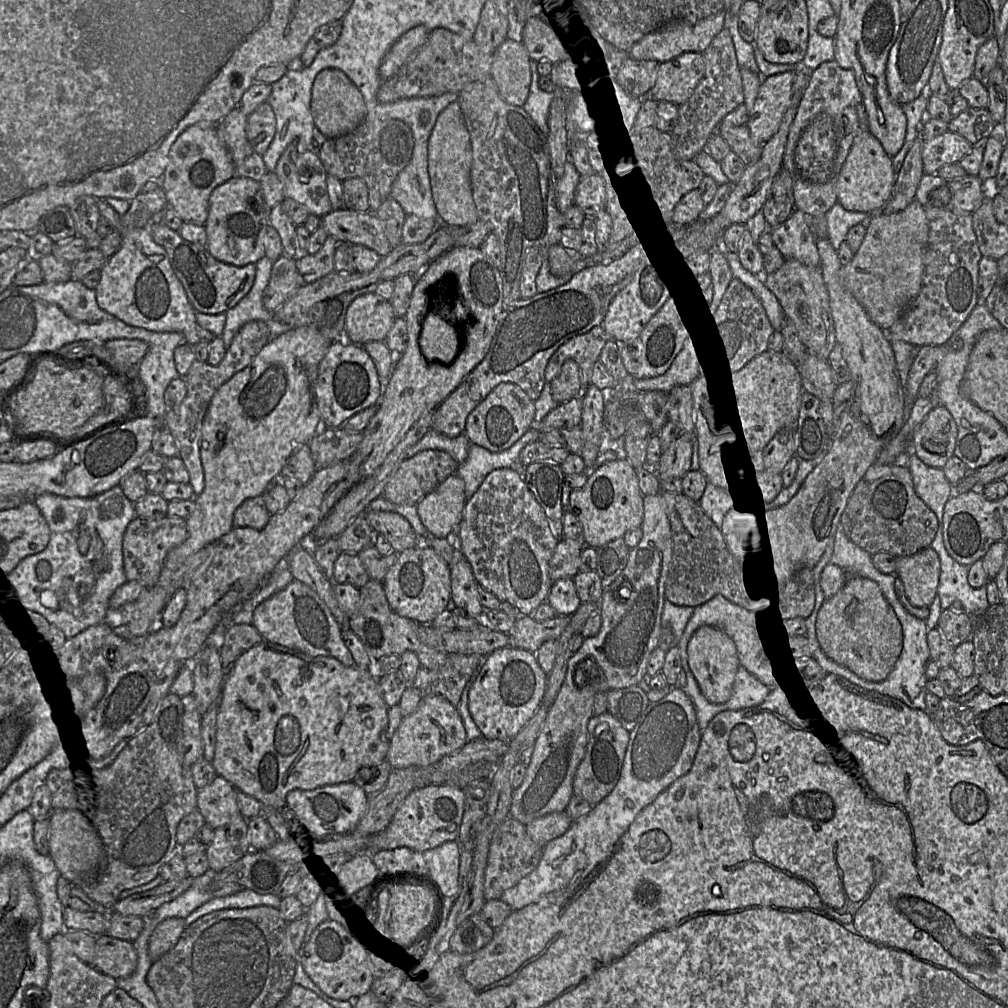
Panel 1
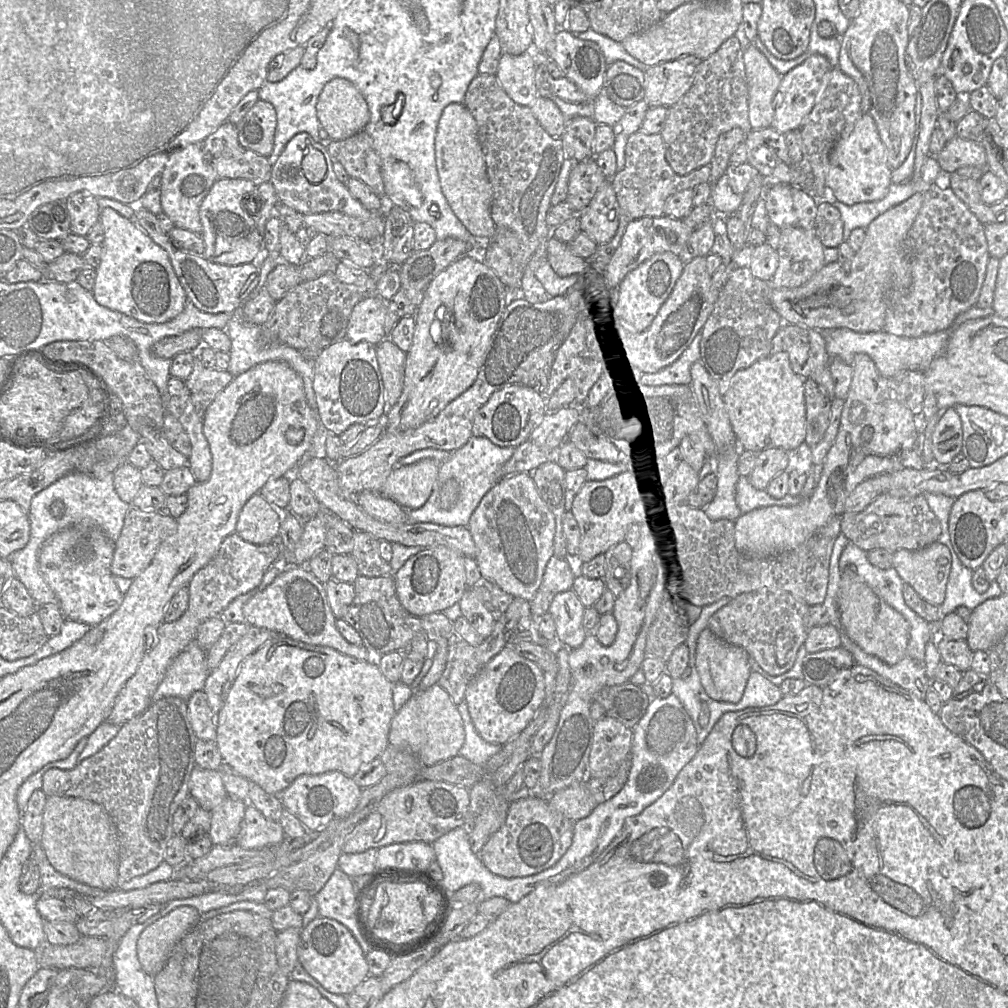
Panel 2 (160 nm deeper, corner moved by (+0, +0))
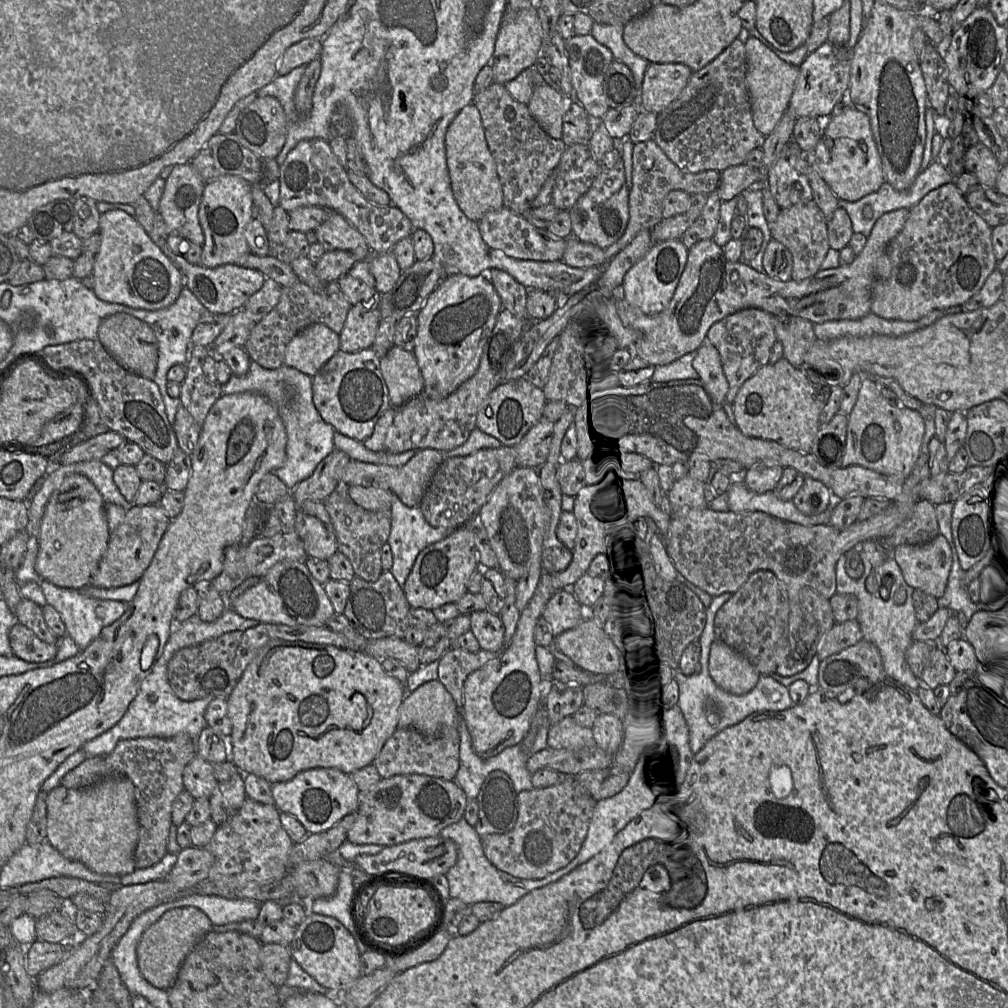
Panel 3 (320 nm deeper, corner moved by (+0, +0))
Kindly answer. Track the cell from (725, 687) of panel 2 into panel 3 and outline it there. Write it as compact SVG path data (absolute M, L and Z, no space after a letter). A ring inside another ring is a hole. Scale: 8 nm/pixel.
M719 639L711 645L708 668L716 685L734 695L751 691L760 677L746 657Z

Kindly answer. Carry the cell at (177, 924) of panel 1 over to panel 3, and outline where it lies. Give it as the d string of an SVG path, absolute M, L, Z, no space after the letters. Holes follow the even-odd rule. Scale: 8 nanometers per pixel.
M182 907L167 911L148 928L137 946L138 967L142 976L154 987L168 991L176 981L185 957L214 926L201 910Z

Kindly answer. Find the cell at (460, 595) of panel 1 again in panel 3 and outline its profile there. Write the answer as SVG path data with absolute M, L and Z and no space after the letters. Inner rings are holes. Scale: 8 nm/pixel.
M488 610L470 614L471 631L477 639L480 649L491 652L502 652L505 646L504 626L498 616Z

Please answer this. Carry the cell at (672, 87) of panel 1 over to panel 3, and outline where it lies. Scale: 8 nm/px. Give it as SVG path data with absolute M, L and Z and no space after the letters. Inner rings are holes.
M649 63L639 92L640 111L663 111L679 96L692 73L682 63Z

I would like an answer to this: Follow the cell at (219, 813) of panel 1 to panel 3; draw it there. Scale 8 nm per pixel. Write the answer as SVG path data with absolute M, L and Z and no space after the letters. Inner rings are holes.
M197 754L185 766L182 772L182 779L184 789L195 800L201 798L209 799L218 785L212 764Z

